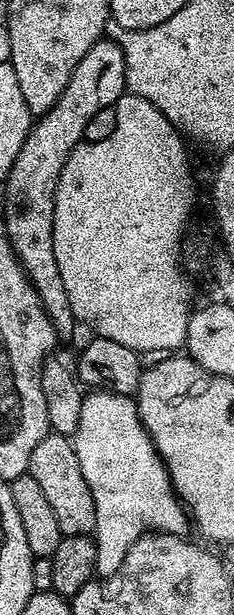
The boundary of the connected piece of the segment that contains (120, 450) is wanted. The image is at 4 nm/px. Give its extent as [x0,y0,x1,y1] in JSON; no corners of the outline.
[72,389,192,579]

